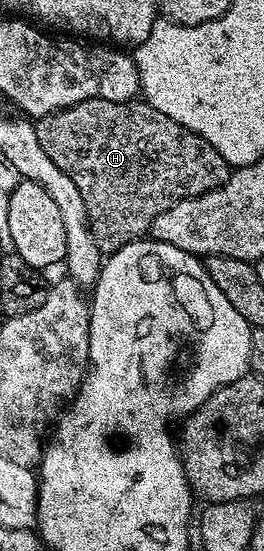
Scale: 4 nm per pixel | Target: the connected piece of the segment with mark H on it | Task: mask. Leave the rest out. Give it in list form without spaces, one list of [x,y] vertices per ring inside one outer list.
[[[84,100],[37,119],[34,131],[36,140],[40,140],[40,148],[48,152],[48,160],[52,160],[60,172],[68,172],[68,176],[72,176],[84,200],[92,236],[106,256],[124,244],[141,239],[160,212],[172,208],[180,200],[195,198],[220,188],[232,173],[232,167],[224,160],[224,156],[220,156],[220,152],[216,152],[208,140],[184,128],[184,124],[176,124],[172,116],[164,116],[164,112],[152,108],[145,100]]]

